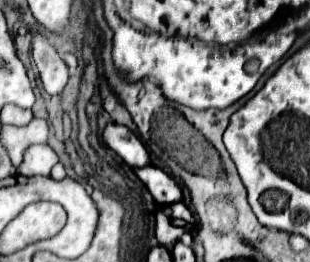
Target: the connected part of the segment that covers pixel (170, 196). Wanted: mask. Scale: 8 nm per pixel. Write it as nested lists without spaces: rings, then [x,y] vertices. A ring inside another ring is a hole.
[[[148,165],[148,167],[134,169],[134,173],[146,185],[146,189],[152,193],[156,203],[172,205],[172,203],[182,199],[182,191],[176,185],[176,181],[170,175],[166,175],[162,169],[158,169],[154,165]]]

